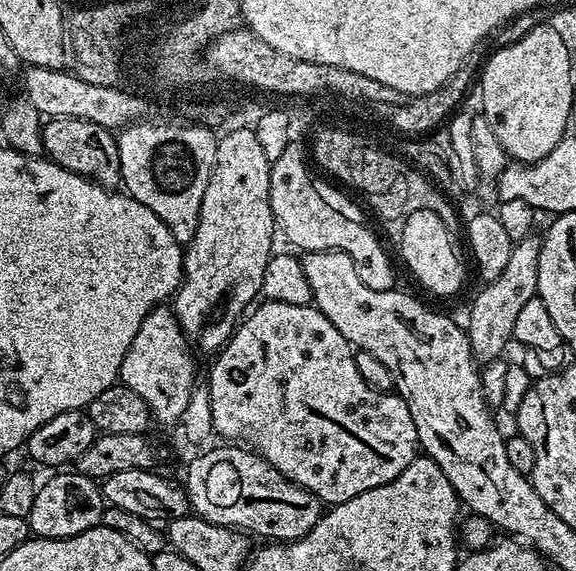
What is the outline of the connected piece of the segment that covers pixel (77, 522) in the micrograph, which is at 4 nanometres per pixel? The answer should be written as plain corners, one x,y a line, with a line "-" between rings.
59,471
56,477
40,484
35,491
33,511
27,518
27,524
35,537
49,539
65,539
73,535
81,535
94,529
103,519
105,502
100,482
93,477
74,471

